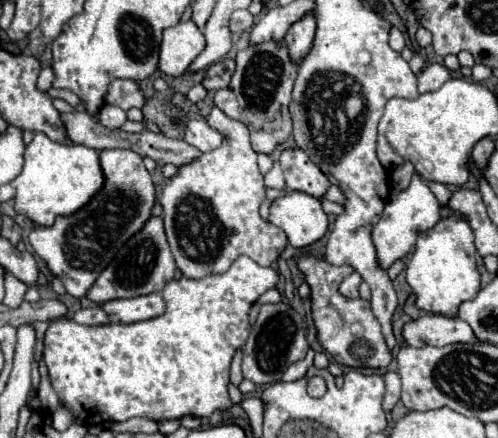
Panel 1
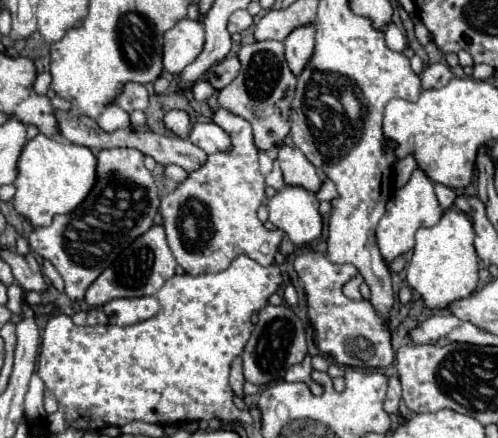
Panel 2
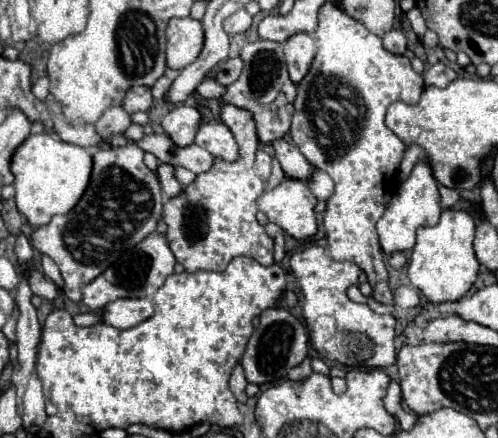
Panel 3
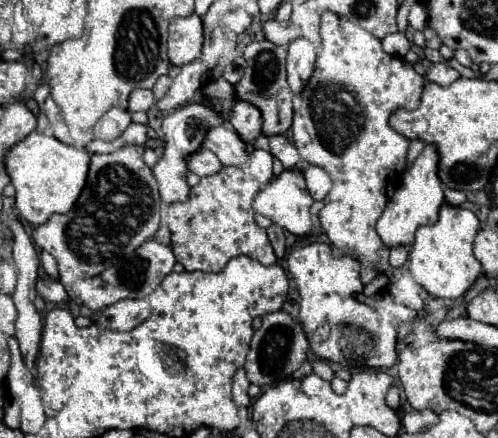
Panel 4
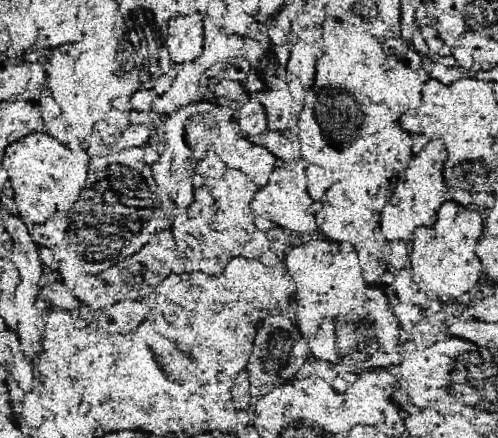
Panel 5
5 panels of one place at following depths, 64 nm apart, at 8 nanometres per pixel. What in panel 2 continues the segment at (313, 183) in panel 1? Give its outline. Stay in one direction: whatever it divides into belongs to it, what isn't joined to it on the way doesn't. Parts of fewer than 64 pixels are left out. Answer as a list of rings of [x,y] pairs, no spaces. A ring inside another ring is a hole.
[[[280,146],[278,162],[284,174],[286,184],[296,184],[300,188],[308,188],[310,192],[318,192],[322,178],[314,164],[308,162],[308,158],[296,148],[296,146]]]

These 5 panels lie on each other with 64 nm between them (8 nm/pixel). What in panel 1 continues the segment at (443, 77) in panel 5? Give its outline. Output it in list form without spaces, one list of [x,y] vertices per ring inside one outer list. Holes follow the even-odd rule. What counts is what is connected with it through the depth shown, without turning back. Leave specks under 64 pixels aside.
[[[428,64],[424,70],[418,74],[418,92],[432,92],[438,90],[446,80],[450,78],[450,70],[442,64]]]

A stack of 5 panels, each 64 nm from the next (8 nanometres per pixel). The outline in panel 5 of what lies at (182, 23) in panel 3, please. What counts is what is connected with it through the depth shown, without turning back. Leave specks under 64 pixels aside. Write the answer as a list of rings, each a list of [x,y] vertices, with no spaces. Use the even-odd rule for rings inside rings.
[[[198,12],[178,14],[170,20],[170,38],[168,50],[172,62],[190,62],[202,54],[204,46],[204,28],[202,16]]]

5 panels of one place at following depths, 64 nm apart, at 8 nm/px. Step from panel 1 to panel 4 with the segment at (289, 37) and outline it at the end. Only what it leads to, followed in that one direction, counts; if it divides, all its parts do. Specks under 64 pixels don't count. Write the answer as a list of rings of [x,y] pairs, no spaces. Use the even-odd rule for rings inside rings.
[[[296,38],[286,46],[286,74],[288,84],[294,92],[298,92],[308,76],[312,74],[314,60],[316,60],[316,46],[310,40]]]

